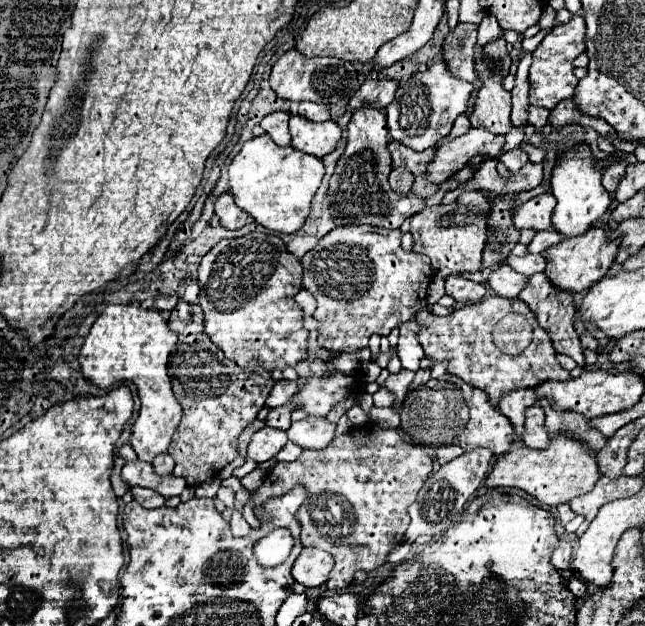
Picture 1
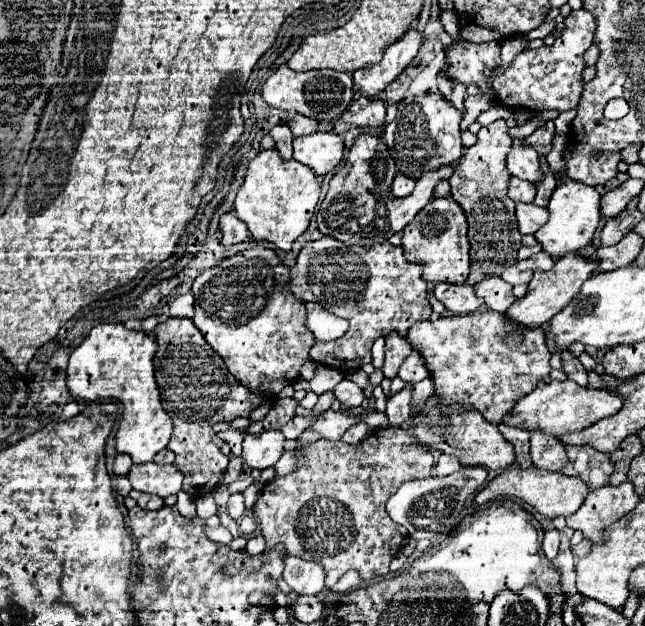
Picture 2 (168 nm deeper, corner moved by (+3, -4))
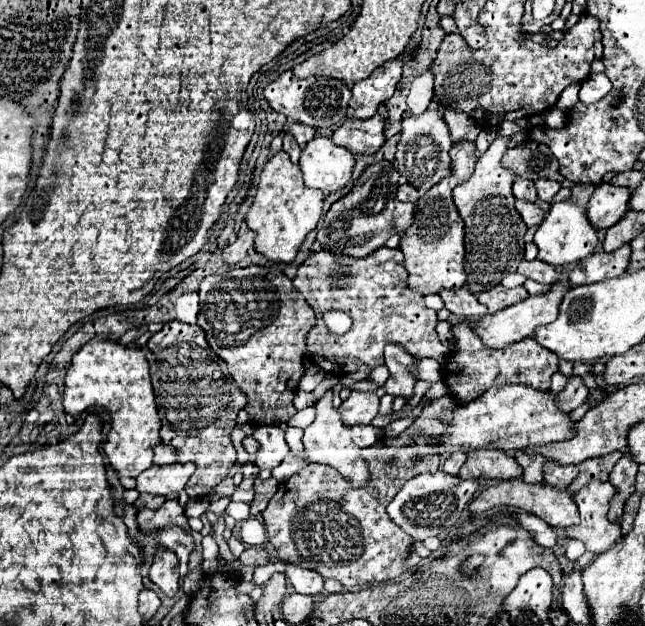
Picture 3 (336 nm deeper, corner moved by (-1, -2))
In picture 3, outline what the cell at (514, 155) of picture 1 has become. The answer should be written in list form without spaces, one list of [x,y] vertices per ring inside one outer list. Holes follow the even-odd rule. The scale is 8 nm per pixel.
[[[537,179],[535,187],[537,187],[537,193],[539,193],[539,199],[545,201],[545,203],[551,203],[553,197],[557,195],[557,191],[561,189],[561,185],[557,181],[551,181],[551,179]]]

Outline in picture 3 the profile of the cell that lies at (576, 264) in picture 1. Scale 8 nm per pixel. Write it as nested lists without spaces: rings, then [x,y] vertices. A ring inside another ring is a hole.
[[[555,283],[551,287],[549,293],[545,295],[535,295],[535,297],[527,297],[525,301],[513,305],[513,307],[507,307],[495,315],[485,315],[485,317],[479,317],[475,321],[475,333],[479,335],[479,339],[483,341],[485,347],[491,347],[491,349],[499,349],[499,347],[507,347],[509,343],[515,343],[515,341],[521,341],[525,337],[533,337],[535,329],[539,325],[547,325],[551,321],[557,319],[559,315],[559,303],[563,299],[563,295],[567,293],[567,285],[561,285],[561,283]]]

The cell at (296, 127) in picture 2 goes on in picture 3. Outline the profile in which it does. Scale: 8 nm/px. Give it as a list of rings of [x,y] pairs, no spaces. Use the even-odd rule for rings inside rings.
[[[287,123],[287,127],[285,127],[285,129],[295,137],[295,141],[297,141],[301,147],[305,147],[305,145],[315,137],[315,129],[313,129],[313,127],[307,127],[307,125]]]

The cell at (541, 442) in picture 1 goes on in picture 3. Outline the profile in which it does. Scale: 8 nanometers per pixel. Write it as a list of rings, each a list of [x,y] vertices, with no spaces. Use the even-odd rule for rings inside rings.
[[[547,461],[543,465],[543,473],[545,473],[545,483],[547,485],[553,485],[555,489],[569,489],[571,481],[577,477],[579,469],[575,465],[569,465],[569,467],[561,467],[557,463],[551,463]]]

